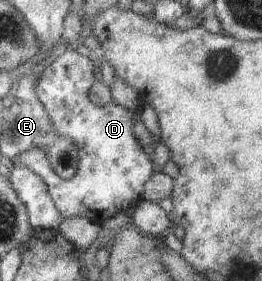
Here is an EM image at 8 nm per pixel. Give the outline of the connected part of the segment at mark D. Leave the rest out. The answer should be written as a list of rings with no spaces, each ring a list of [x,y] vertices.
[[[68,47],[52,64],[47,65],[37,81],[37,95],[51,121],[51,127],[79,147],[81,167],[77,176],[67,181],[61,179],[53,170],[49,153],[43,147],[27,149],[17,164],[43,177],[62,218],[83,215],[100,225],[105,219],[133,204],[136,208],[145,200],[145,183],[155,172],[149,150],[142,147],[137,139],[136,125],[140,120],[137,111],[129,111],[114,102],[101,107],[91,101],[97,64],[95,57],[86,57]]]

